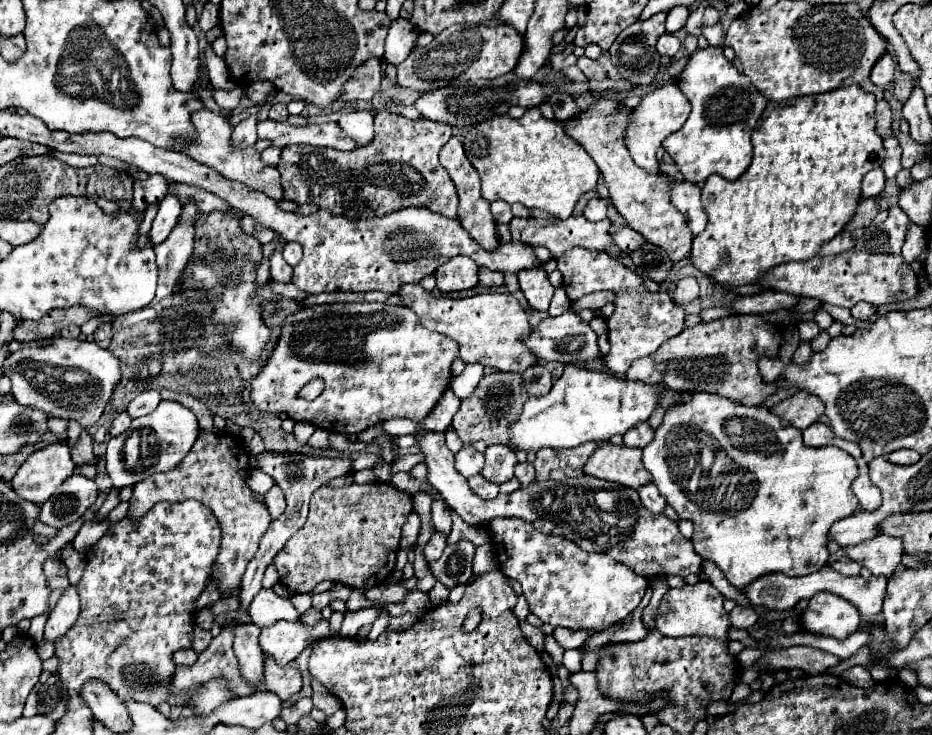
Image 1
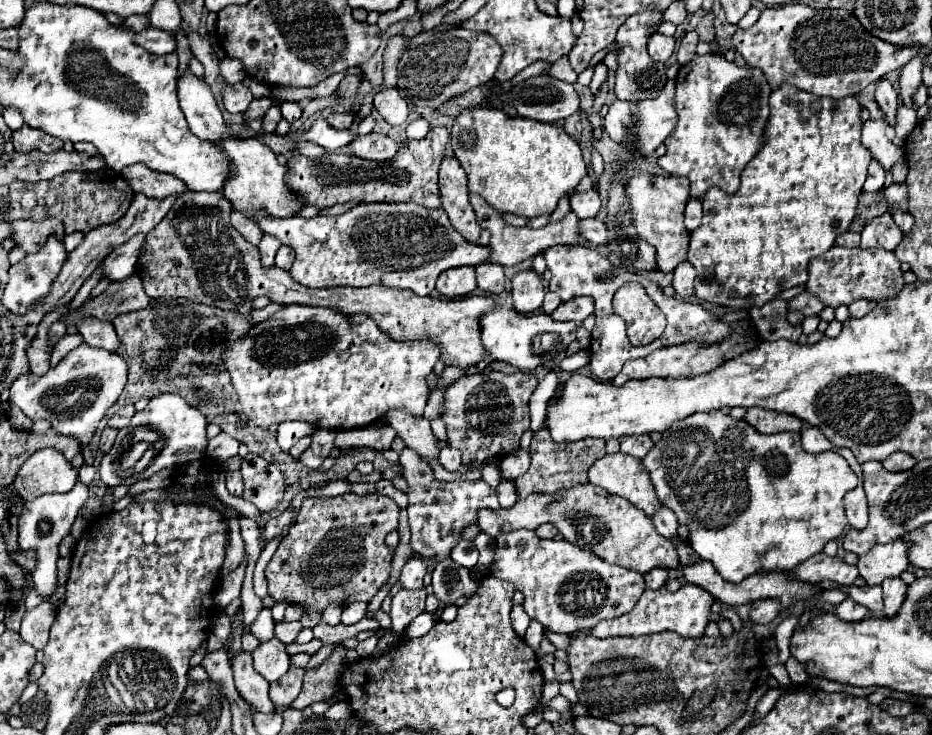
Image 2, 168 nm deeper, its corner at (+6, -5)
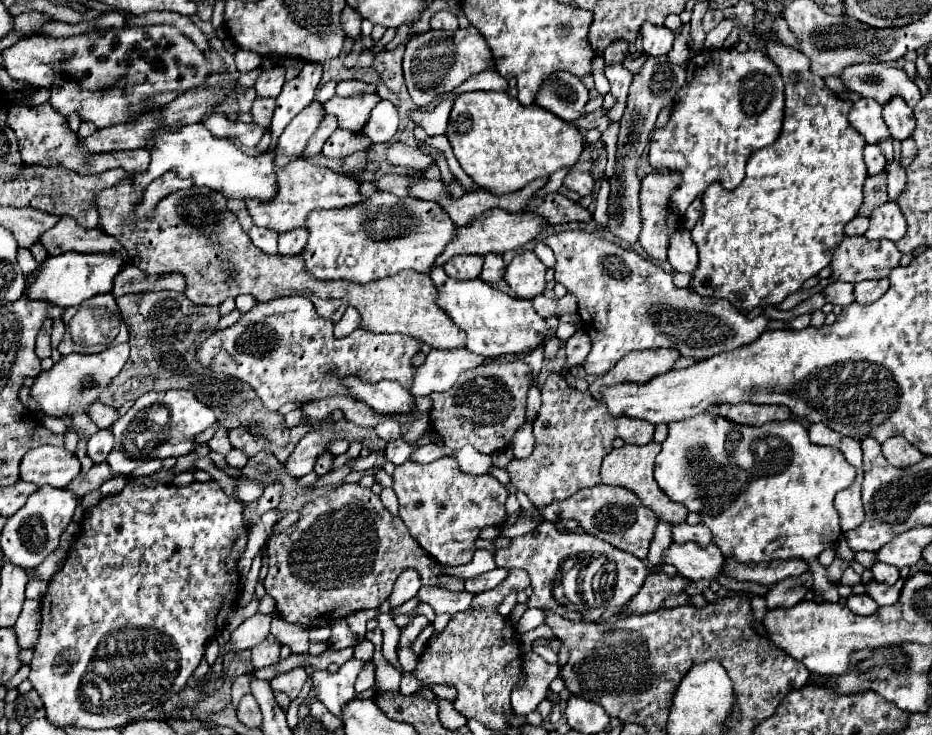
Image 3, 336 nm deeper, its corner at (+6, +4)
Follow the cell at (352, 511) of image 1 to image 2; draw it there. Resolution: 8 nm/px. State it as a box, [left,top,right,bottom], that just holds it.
[266,492,400,610]

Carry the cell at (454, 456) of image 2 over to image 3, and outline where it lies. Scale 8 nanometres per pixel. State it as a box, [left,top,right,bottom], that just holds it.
[410,443,444,463]

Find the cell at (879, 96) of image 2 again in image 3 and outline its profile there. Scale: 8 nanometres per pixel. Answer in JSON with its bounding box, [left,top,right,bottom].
[884,97,916,141]

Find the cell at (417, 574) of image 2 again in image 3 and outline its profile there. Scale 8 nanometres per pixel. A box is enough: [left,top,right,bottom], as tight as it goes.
[390,569,420,609]

